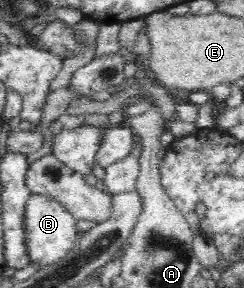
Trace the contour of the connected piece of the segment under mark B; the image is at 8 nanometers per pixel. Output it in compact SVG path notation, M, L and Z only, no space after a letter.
M31 193L26 203L26 246L30 252L32 264L44 267L57 262L76 241L77 233L83 227L67 209L64 209L58 201L42 194Z

